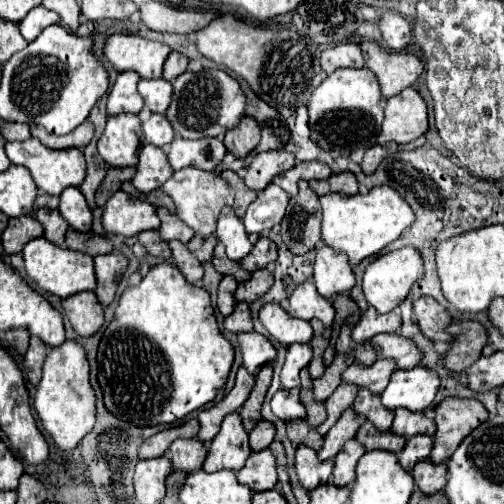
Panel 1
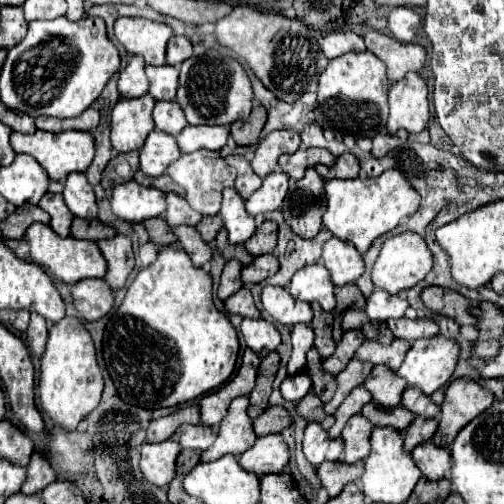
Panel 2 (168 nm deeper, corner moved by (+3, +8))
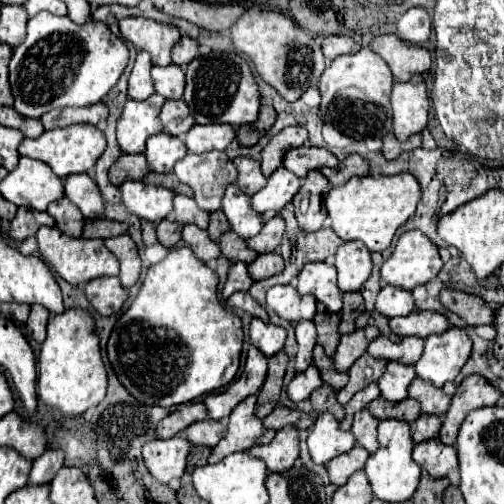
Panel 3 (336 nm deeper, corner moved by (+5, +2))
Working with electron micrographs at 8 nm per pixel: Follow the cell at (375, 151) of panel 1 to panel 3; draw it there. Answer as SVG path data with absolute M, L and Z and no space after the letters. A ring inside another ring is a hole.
M389 132L387 136L385 136L385 140L383 140L383 156L387 158L387 160L393 160L393 158L397 158L401 154L401 142L393 136L393 132Z

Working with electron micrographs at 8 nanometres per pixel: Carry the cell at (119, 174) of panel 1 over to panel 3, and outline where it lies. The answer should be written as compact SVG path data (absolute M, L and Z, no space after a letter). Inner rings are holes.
M121 154L109 168L109 180L111 184L121 186L125 180L141 180L149 170L151 168L145 154Z

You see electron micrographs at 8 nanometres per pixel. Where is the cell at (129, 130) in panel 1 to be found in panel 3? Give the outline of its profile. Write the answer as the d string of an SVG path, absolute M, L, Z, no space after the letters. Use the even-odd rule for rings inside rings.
M153 94L141 102L131 98L127 100L123 116L117 122L117 140L123 152L145 152L147 138L163 132L163 124L159 120L159 110L163 104L165 98L161 98L161 94Z

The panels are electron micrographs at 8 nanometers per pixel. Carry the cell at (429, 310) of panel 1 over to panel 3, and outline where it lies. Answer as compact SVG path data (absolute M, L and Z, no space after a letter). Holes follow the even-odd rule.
M441 290L441 302L445 308L461 316L467 324L479 326L479 324L493 324L495 312L487 306L487 302L475 294L463 292L463 290Z

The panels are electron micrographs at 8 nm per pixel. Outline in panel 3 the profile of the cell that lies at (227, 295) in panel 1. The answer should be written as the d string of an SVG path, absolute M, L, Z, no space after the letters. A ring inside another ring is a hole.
M243 262L233 264L233 266L229 268L229 278L227 278L227 282L225 282L225 286L223 286L223 292L221 292L223 300L227 300L233 292L247 292L253 282L255 282L255 280L251 278L247 264L243 264Z

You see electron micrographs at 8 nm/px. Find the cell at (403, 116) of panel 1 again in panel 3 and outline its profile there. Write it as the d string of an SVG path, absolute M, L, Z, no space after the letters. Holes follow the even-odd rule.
M423 78L397 82L391 94L393 106L393 132L399 142L421 132L427 126L429 98Z

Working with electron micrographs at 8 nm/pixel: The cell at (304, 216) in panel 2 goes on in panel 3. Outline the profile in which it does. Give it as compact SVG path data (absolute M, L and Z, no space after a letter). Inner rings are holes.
M311 170L303 180L303 186L293 198L295 216L303 230L319 230L323 226L327 218L323 196L329 192L329 188L329 180L319 170Z

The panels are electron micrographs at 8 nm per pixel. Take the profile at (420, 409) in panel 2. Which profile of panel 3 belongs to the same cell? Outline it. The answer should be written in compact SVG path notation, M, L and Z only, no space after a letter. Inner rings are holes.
M415 378L409 386L409 396L421 402L421 412L425 414L445 414L451 402L451 396L447 396L441 388L435 388L431 382L425 382L423 378Z

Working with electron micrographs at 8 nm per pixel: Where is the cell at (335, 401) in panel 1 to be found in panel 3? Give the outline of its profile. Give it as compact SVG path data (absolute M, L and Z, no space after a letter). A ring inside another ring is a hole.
M363 354L363 356L361 356L357 362L353 362L353 366L349 368L349 382L347 382L347 386L345 386L343 390L337 392L337 400L339 400L341 404L347 404L349 398L351 398L355 392L363 390L363 388L369 386L371 382L377 382L377 380L383 376L383 372L385 372L387 362L389 362L389 360L385 360L385 358L375 358L375 356L371 356L371 354Z

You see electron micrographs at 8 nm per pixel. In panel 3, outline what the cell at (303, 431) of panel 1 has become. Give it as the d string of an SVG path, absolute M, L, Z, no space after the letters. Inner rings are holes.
M323 384L311 398L313 408L321 414L321 412L331 412L337 416L337 420L341 420L345 416L343 406L337 402L337 390L333 390L329 384Z

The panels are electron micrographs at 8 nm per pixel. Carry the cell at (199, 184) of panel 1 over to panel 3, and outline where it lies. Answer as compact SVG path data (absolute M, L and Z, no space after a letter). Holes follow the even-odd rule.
M217 150L187 154L175 164L175 174L181 182L193 188L199 208L209 212L219 210L227 184L233 184L237 180L233 160L225 152Z

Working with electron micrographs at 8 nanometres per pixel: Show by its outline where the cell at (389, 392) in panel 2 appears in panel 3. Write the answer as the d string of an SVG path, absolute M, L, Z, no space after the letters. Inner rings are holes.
M389 362L383 378L377 382L381 396L391 402L401 402L407 398L407 386L415 378L413 364L401 364L401 362Z

